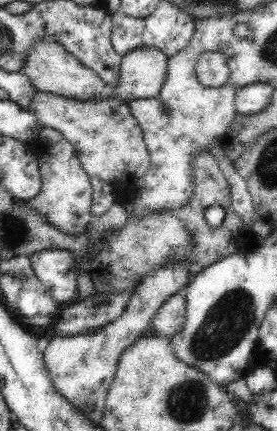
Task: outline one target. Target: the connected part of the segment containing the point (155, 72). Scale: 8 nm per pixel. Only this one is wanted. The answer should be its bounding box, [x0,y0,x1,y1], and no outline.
[114,46,170,101]

